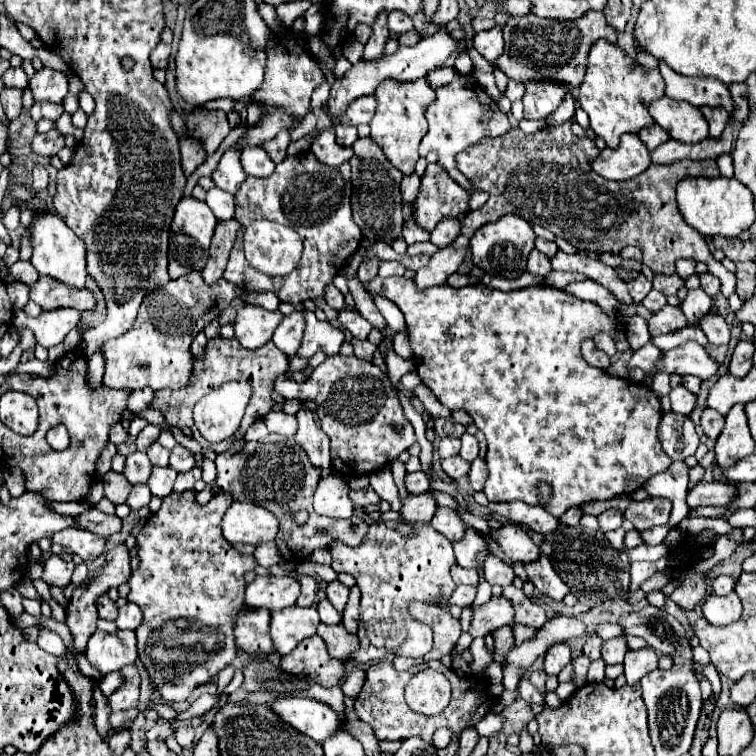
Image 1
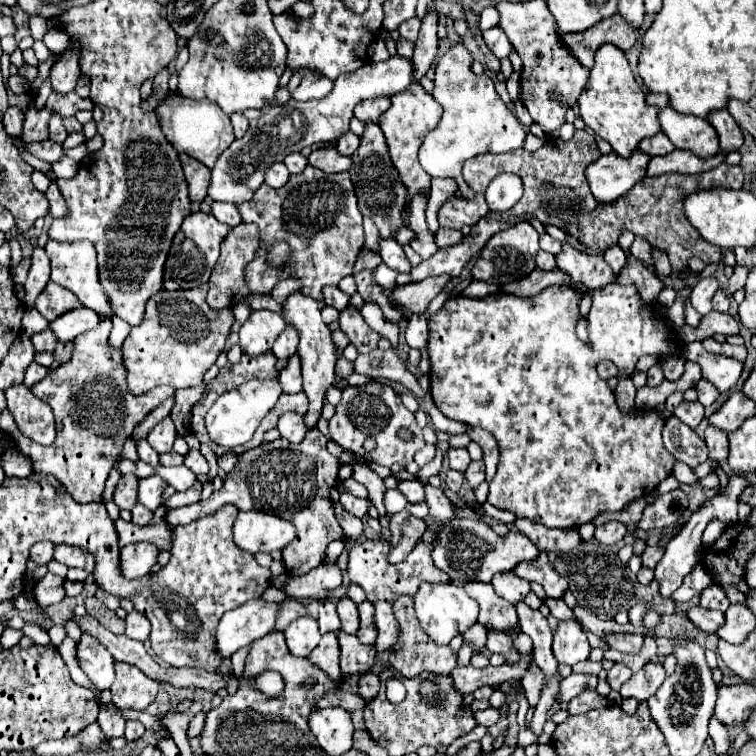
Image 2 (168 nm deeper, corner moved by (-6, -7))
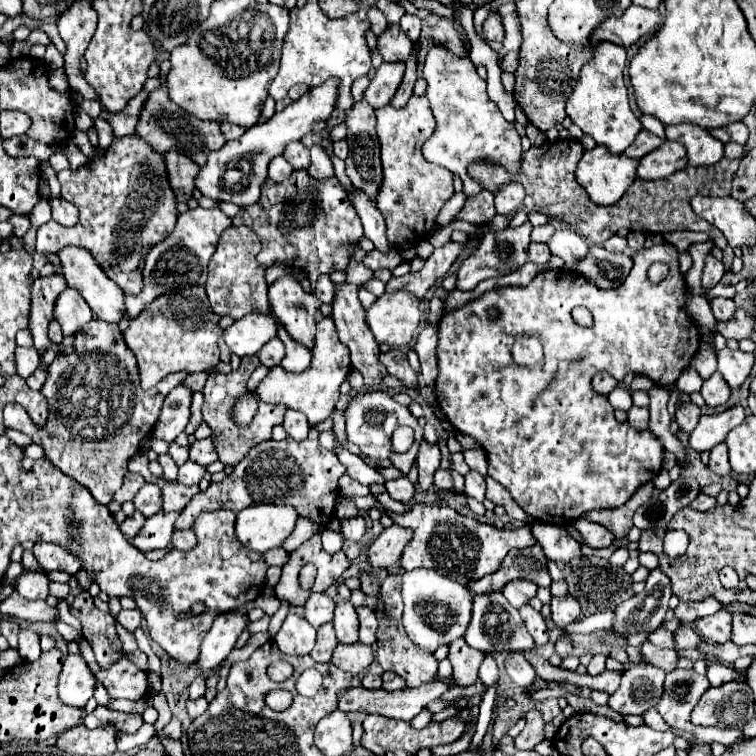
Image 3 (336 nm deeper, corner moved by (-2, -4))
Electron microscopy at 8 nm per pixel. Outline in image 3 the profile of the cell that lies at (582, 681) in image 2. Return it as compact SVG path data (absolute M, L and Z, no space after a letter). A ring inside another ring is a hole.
M537 710L529 711L526 714L526 725L520 736L514 738L514 744L518 750L533 750L534 742L540 744L544 740L544 720L542 720L542 714ZM524 740L528 744L524 744Z

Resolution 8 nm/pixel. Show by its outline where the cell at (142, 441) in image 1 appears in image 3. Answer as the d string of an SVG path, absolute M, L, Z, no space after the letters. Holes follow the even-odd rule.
M184 384L176 386L164 400L162 412L154 424L152 436L160 438L164 442L174 442L176 436L186 428L188 416L190 416L190 396L192 390L188 390Z

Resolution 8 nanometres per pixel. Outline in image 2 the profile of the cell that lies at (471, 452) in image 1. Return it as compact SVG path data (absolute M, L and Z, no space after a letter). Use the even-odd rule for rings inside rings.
M472 461L470 467L468 467L468 471L464 475L466 475L470 487L476 489L484 481L484 463L482 461Z

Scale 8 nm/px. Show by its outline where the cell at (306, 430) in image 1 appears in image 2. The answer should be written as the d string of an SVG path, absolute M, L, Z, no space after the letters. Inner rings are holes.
M292 293L284 303L282 303L282 317L286 319L288 325L294 325L294 329L298 329L300 335L300 345L298 345L298 355L302 359L302 377L304 377L304 393L310 399L310 409L304 415L306 417L306 425L312 429L318 423L318 415L322 411L322 401L324 401L324 393L328 387L332 387L336 383L336 375L334 375L334 365L336 365L336 347L332 343L332 335L330 329L326 327L326 323L320 317L320 309L322 309L322 301L310 299L304 293Z

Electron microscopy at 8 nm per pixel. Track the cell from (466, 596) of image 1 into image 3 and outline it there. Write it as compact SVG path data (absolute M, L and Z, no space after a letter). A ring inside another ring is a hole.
M416 568L402 574L402 598L404 598L404 628L408 638L420 648L434 652L442 644L450 644L456 638L462 638L466 626L470 624L472 610L472 594L466 586L452 582L434 570ZM446 610L446 616L444 612Z

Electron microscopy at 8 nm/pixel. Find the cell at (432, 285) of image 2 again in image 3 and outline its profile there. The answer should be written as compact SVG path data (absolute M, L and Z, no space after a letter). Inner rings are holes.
M396 290L392 294L384 292L366 310L366 322L372 328L374 338L390 346L408 344L420 324L420 318L420 300L406 290Z

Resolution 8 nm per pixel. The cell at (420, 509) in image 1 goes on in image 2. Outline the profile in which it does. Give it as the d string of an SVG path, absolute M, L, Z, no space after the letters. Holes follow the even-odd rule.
M406 509L390 517L390 553L388 561L398 563L404 561L406 555L414 549L414 545L426 533L426 521L412 517Z

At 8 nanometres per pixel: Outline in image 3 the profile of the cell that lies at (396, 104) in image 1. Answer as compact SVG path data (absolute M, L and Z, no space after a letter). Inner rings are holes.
M414 94L402 108L378 108L376 118L384 168L384 182L376 206L386 220L390 244L394 248L400 248L404 242L412 242L416 246L428 238L436 226L436 216L442 204L454 194L454 174L422 158L420 146L434 132L434 116L426 96Z

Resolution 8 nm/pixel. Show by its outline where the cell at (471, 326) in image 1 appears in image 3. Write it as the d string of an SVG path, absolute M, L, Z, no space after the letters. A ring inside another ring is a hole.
M662 244L662 246L652 246L652 248L646 248L646 250L640 250L634 254L634 268L632 272L628 274L628 278L624 280L624 284L620 288L612 288L612 290L602 290L598 288L596 284L588 282L584 276L580 274L572 274L564 268L560 270L546 270L542 274L538 274L534 278L532 284L524 286L524 288L518 288L518 286L506 286L506 288L496 288L496 290L490 290L486 294L482 294L480 298L476 300L470 300L466 302L462 308L456 308L456 310L450 310L442 316L440 324L438 324L438 346L436 346L436 356L438 356L438 378L436 378L436 386L434 386L434 394L436 394L436 400L438 400L438 406L440 410L444 412L444 416L448 418L448 422L462 434L468 434L472 438L476 438L482 448L486 450L486 456L488 456L488 476L492 476L496 482L500 482L514 498L514 502L528 514L532 516L534 520L540 520L544 524L556 524L556 526L568 526L572 524L574 520L578 520L580 516L584 516L586 512L590 510L604 510L604 508L618 508L622 504L626 504L630 500L630 496L646 482L654 480L660 470L662 470L662 460L664 460L664 446L662 446L662 440L658 440L650 430L636 430L632 428L630 424L620 424L616 422L614 418L614 408L610 402L606 402L606 396L598 394L592 390L592 376L600 370L612 374L616 380L622 380L626 372L636 372L636 374L644 374L648 376L650 380L654 380L658 386L670 386L678 380L680 372L684 368L690 366L690 360L694 356L694 352L698 350L698 342L700 342L700 334L698 334L698 328L694 326L694 322L688 318L688 314L684 312L684 302L686 302L686 282L684 282L684 276L680 274L678 270L678 252L674 246L670 244ZM654 262L664 262L668 264L668 276L658 282L658 284L652 284L648 280L648 268L654 264ZM576 306L586 306L590 312L592 312L592 318L594 318L594 326L592 328L580 328L572 316L570 316L570 310L576 308ZM488 310L496 310L498 316L496 318L490 318L488 316ZM522 336L536 336L542 346L544 346L544 370L538 370L538 368L524 368L524 366L518 366L512 362L512 344L516 340L520 340ZM560 374L560 382L552 382L554 376Z

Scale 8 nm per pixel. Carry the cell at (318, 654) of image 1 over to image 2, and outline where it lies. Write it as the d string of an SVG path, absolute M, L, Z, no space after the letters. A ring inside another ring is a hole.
M326 633L326 635L322 635L318 647L310 653L308 659L312 663L316 663L320 669L324 669L332 679L338 681L338 677L342 677L338 657L340 657L338 637L336 637L336 633Z

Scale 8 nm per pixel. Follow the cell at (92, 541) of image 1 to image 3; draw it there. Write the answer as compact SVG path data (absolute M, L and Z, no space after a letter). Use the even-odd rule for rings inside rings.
M38 542L34 546L34 556L38 558L40 566L50 572L50 570L62 570L62 572L68 572L70 576L78 574L82 570L82 562L76 554L64 550L62 546L58 544L50 544L50 542Z

